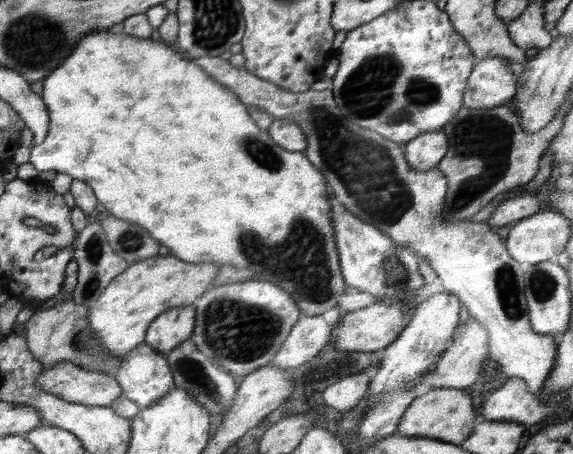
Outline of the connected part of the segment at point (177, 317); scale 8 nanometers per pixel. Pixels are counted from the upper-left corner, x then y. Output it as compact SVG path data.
M188 305L170 309L162 313L150 326L147 343L154 347L158 353L165 355L176 346L189 340L196 326L196 307Z

